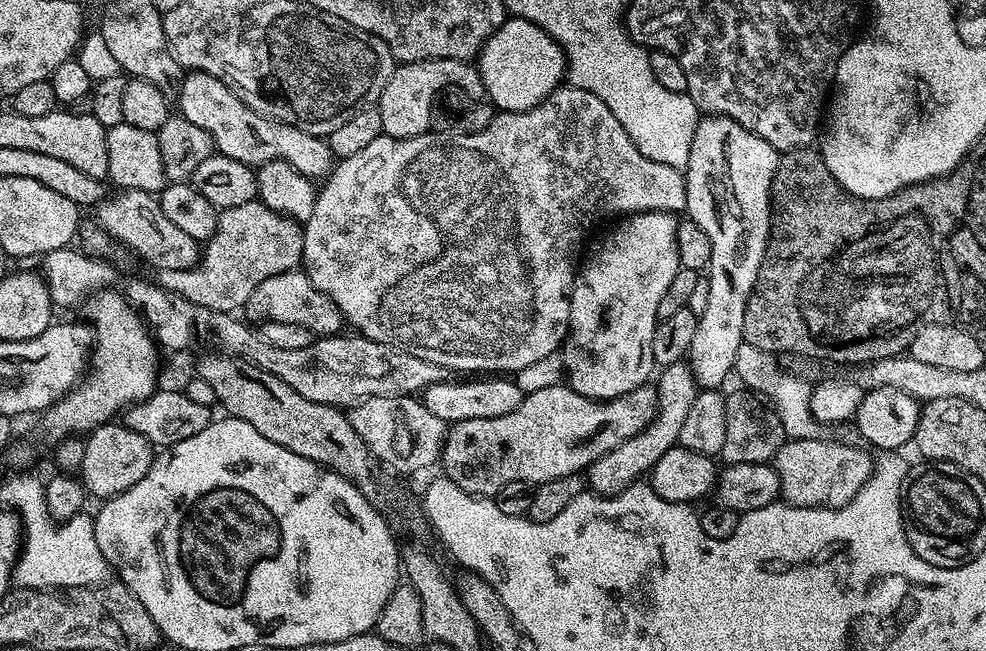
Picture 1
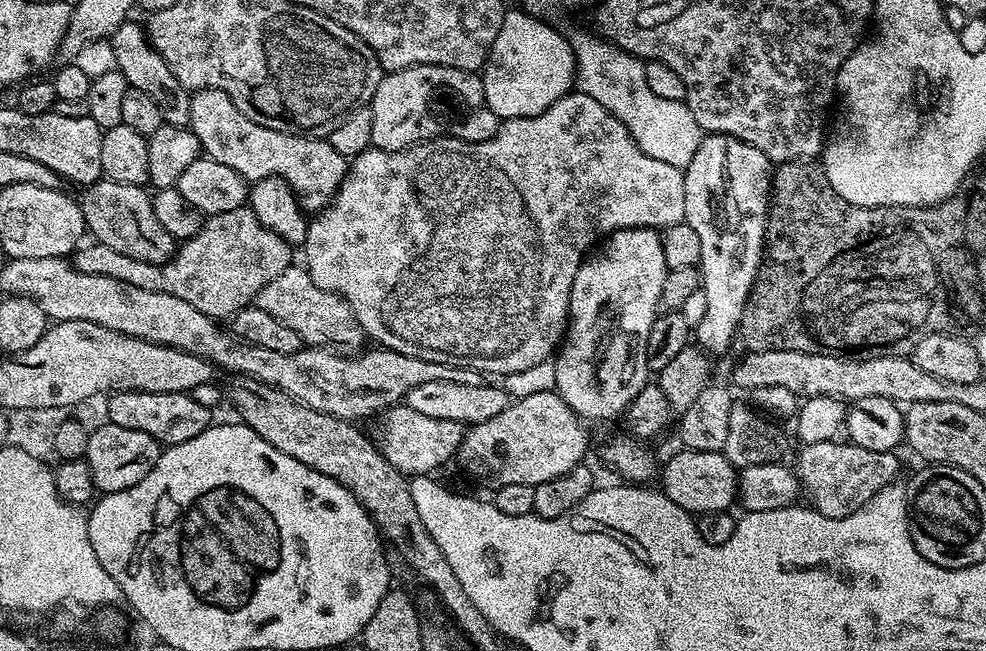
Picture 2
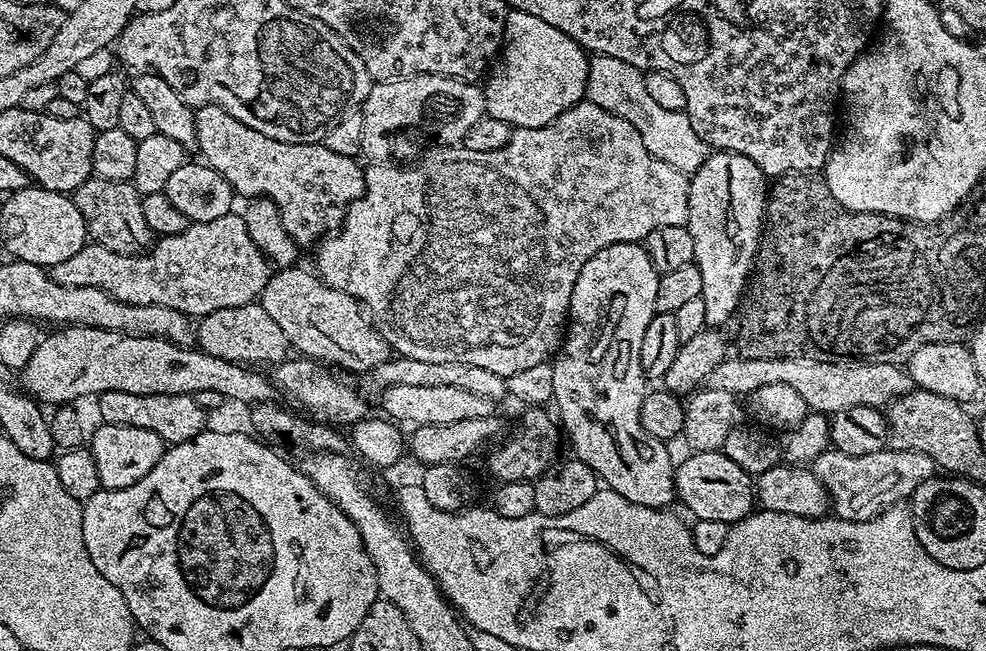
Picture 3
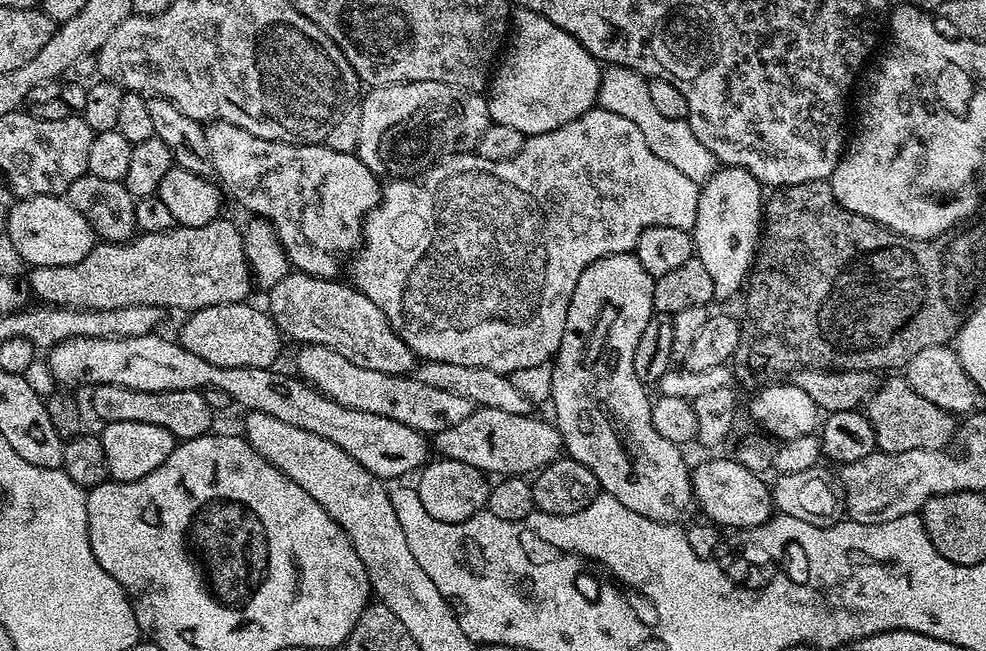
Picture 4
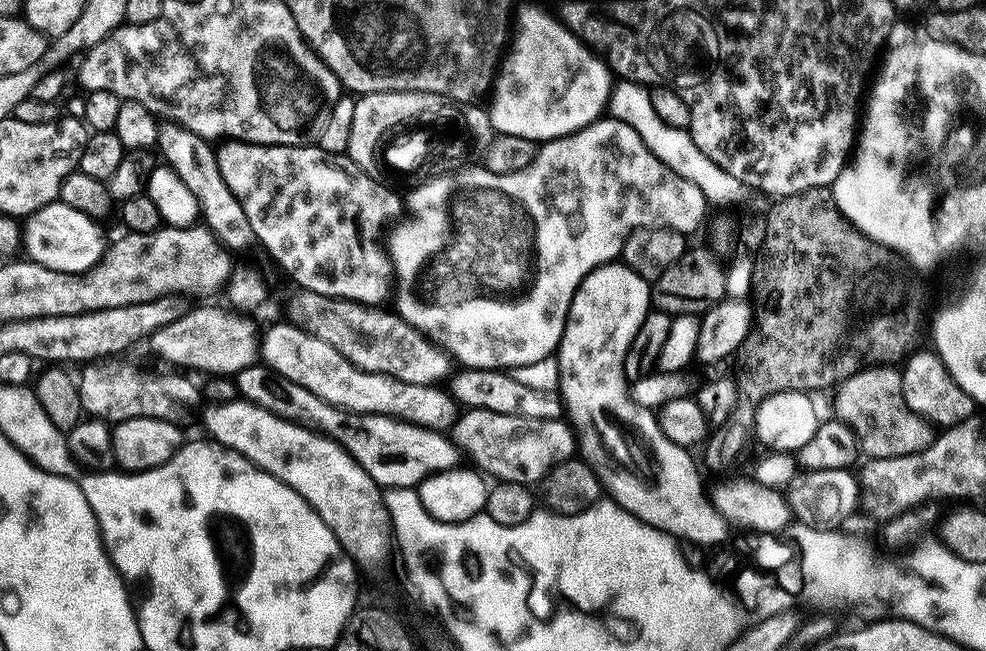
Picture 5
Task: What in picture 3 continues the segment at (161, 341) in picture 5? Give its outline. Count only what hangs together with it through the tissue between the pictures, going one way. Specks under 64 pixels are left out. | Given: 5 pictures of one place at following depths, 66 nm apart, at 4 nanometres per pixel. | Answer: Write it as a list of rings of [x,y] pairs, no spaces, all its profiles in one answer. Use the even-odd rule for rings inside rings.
[[[259,302],[230,306],[226,310],[214,310],[208,316],[199,317],[194,328],[194,340],[206,354],[214,354],[218,358],[245,366],[272,366],[285,359],[290,352],[286,334],[282,334],[278,322],[266,314]]]

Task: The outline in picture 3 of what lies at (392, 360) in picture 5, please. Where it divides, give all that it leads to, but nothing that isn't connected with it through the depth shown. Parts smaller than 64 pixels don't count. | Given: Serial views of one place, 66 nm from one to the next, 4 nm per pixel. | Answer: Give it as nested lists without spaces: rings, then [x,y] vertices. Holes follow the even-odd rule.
[[[300,267],[273,271],[258,301],[266,314],[270,314],[274,322],[278,322],[278,327],[282,329],[282,334],[286,334],[289,345],[295,351],[297,348],[300,351],[297,353],[305,357],[327,362],[329,365],[337,364],[340,367],[337,369],[348,374],[368,374],[373,368],[386,363],[390,359],[386,338],[378,334],[360,303],[350,298],[350,294],[331,288],[319,275],[311,271],[308,273]]]

